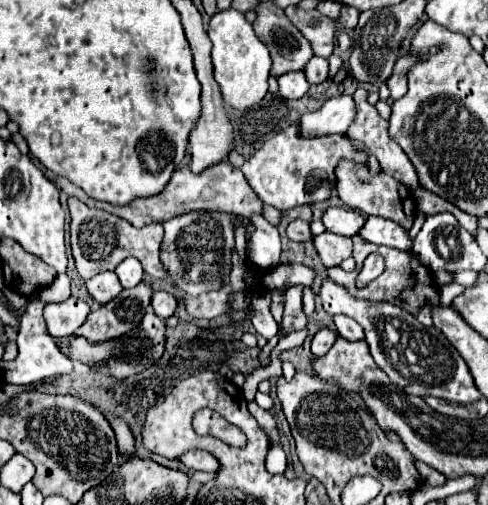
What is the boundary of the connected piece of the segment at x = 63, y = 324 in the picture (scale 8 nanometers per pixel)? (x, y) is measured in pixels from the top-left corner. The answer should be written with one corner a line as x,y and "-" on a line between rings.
69,296
67,300
59,304
47,304
45,306
45,320
49,334
53,338
67,338
71,336
87,318
89,314
89,304
75,296

